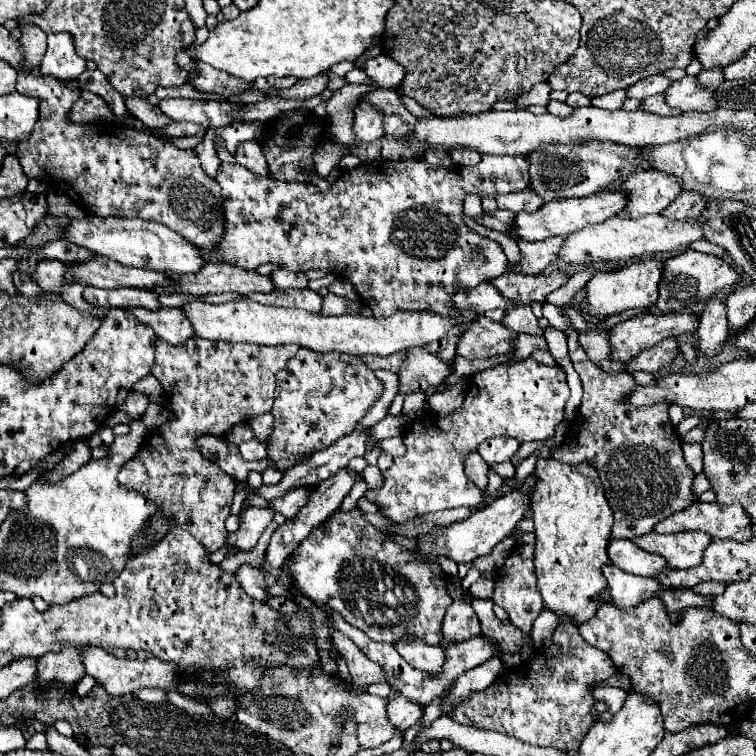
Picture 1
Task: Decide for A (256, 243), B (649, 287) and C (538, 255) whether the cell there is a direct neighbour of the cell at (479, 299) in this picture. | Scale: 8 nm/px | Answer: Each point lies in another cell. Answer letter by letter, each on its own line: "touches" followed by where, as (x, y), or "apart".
A: touches (465, 288)
B: apart
C: apart

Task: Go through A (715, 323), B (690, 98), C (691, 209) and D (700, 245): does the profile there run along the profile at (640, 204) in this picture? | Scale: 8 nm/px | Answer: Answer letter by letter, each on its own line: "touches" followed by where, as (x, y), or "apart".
A: apart
B: apart
C: touches (673, 200)
D: apart

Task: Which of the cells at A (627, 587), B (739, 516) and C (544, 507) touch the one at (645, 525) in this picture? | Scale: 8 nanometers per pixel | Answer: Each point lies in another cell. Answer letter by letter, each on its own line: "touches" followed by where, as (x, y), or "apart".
A: apart
B: touches (673, 513)
C: touches (601, 485)

